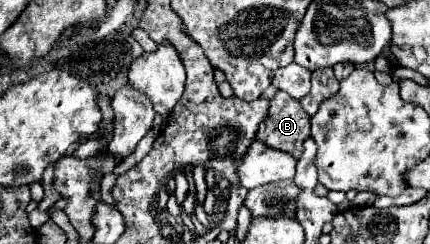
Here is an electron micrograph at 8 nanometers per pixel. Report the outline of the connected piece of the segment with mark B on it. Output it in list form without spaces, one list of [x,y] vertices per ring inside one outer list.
[[[282,90],[270,100],[270,110],[258,126],[256,138],[266,146],[286,152],[298,160],[302,154],[302,142],[310,136],[310,116],[302,110],[300,102],[282,94]]]

